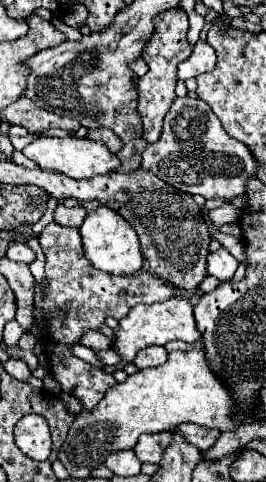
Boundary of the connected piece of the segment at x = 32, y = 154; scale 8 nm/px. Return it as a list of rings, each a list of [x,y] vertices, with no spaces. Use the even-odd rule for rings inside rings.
[[[68,135],[64,139],[56,139],[56,137],[36,137],[30,145],[26,145],[22,149],[22,153],[32,159],[38,167],[42,169],[54,169],[60,171],[72,179],[90,179],[96,175],[104,175],[114,171],[120,161],[114,153],[110,153],[102,143],[98,141],[90,141],[90,139],[76,139],[74,135]]]

